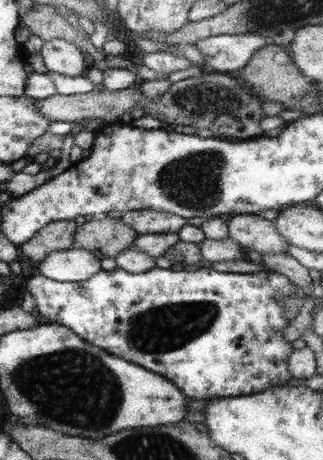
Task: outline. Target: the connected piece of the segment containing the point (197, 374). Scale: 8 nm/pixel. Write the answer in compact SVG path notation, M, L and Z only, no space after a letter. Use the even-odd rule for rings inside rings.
M154 266L144 273L130 273L125 269L116 267L114 270L100 270L96 275L89 277L84 281L75 282L61 282L48 279L45 275L36 275L28 281L28 290L34 297L35 308L34 312L38 315L41 321L50 324L60 324L69 327L74 333L77 333L84 341L102 348L104 351L121 357L126 361L131 361L136 365L140 365L148 371L159 373L162 377L166 377L176 385L178 389L182 390L188 397L194 399L205 399L215 397L234 397L246 396L254 393L260 393L265 389L270 389L276 386L291 385L295 383L295 379L287 368L288 356L295 350L292 343L286 342L284 339L284 329L288 327L289 319L287 318L287 311L285 307L277 302L277 297L283 299L287 297L291 291L295 291L298 285L289 277L286 277L280 272L252 272L252 273L234 273L234 272L220 272L211 267L203 267L192 271L191 269L184 269L175 271L171 268L164 269Z

